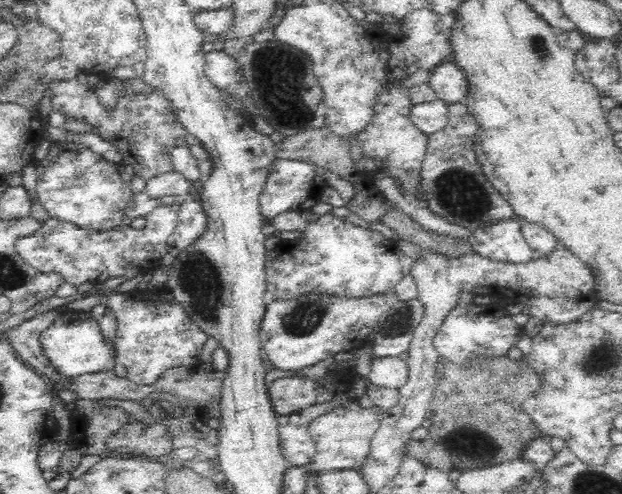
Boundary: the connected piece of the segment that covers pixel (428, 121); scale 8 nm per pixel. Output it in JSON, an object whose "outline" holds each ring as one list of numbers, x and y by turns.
{"outline":[[440,98,430,103,419,103,412,109,411,120,428,135,442,131,448,125,449,105]]}

